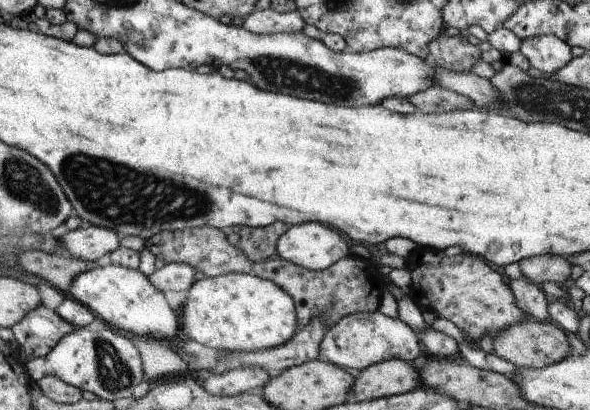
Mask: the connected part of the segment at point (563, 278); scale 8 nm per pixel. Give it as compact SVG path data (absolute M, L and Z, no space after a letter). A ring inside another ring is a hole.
M533 257L533 259L523 259L519 267L525 278L533 283L553 282L560 286L572 282L570 261L565 257Z

